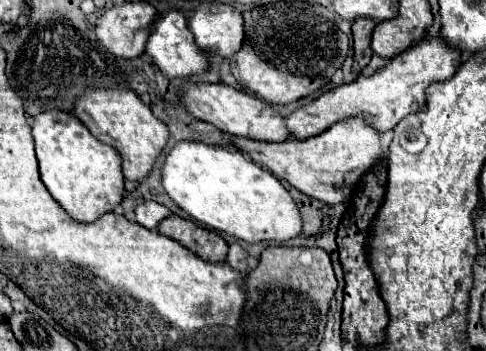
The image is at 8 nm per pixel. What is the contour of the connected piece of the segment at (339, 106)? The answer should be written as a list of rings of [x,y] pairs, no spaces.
[[[424,39],[418,45],[402,51],[392,57],[390,63],[378,69],[374,75],[360,75],[356,81],[340,85],[328,93],[322,93],[318,99],[308,105],[296,109],[286,117],[288,129],[294,139],[306,139],[326,131],[330,125],[350,119],[350,117],[366,117],[368,125],[376,131],[394,129],[406,115],[424,109],[424,97],[430,83],[450,79],[460,65],[460,53],[456,49],[448,49],[442,39]]]

